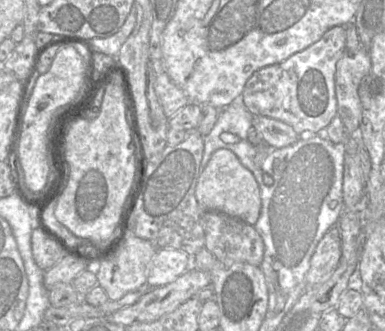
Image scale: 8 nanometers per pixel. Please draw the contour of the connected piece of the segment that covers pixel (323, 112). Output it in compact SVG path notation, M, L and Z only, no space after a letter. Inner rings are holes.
M334 26L327 30L315 43L301 52L295 53L285 61L263 67L255 71L244 85L241 102L254 116L265 116L290 125L297 134L317 134L325 129L337 115L335 94L335 73L338 60L346 50L346 32L344 26Z

